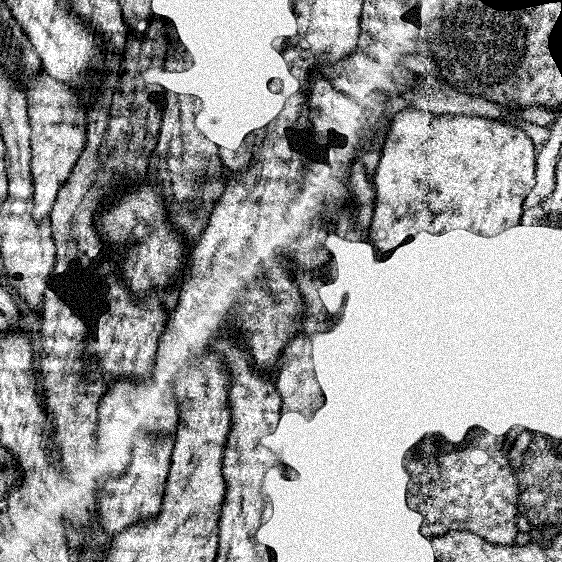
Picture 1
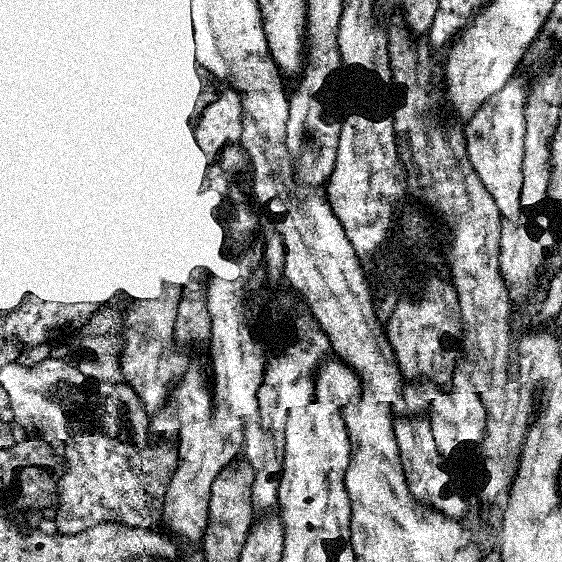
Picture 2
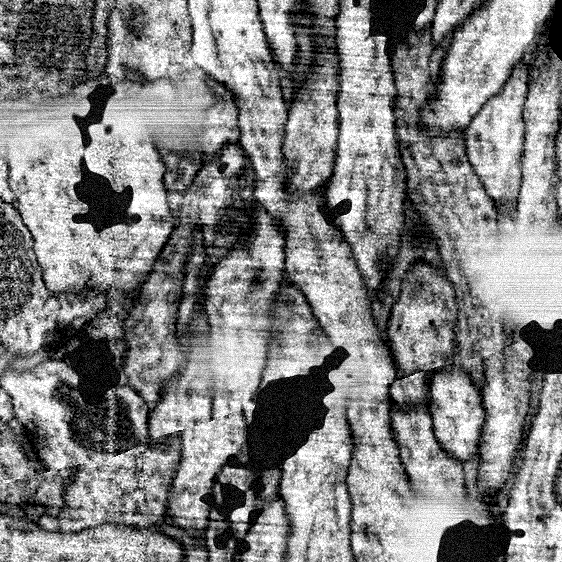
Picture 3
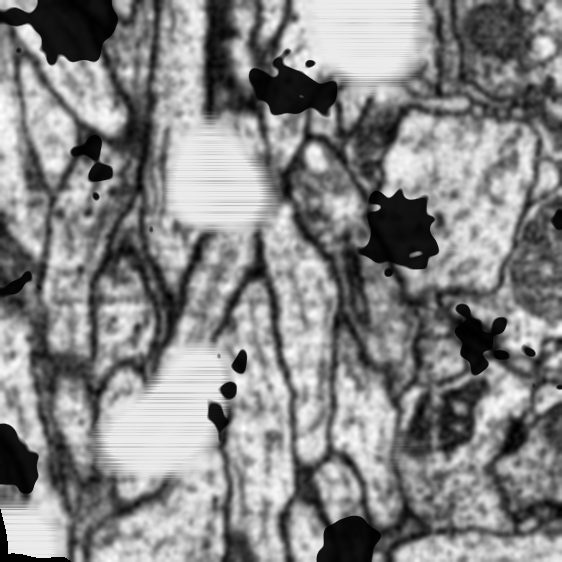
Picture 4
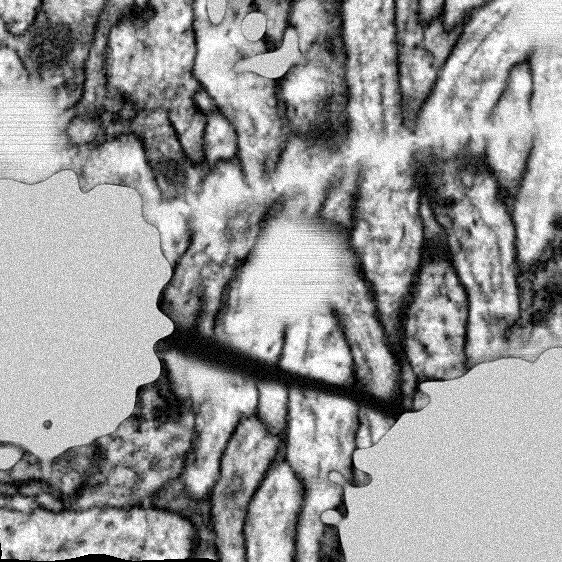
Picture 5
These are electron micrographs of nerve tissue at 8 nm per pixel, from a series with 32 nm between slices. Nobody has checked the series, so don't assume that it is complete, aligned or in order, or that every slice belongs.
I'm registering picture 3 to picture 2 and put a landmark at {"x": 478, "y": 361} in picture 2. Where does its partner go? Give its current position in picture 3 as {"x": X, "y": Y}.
{"x": 509, "y": 355}

